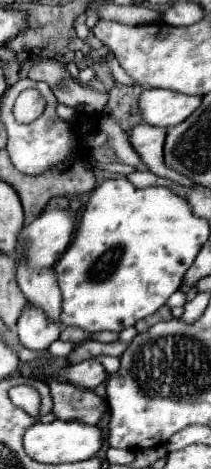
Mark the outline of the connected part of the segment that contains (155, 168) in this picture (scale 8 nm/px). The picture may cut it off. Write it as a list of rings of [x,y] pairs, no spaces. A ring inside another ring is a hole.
[[[136,125],[128,131],[130,135],[130,145],[134,147],[134,151],[138,151],[138,157],[142,159],[142,163],[156,175],[168,177],[180,185],[188,185],[190,181],[184,179],[182,175],[174,175],[174,171],[170,171],[170,167],[166,167],[164,163],[164,155],[162,155],[162,147],[164,147],[164,135],[166,129],[164,127],[152,127],[152,125]]]

